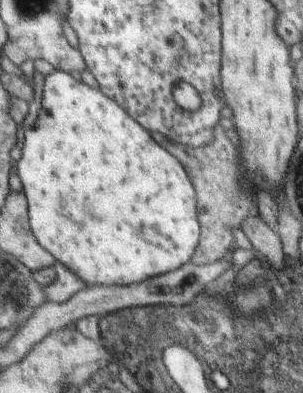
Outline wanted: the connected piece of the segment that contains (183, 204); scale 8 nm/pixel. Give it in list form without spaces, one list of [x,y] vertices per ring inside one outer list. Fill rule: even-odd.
[[[56,70],[44,78],[43,101],[35,124],[24,133],[26,141],[24,155],[20,161],[18,175],[21,183],[24,183],[24,191],[30,199],[30,222],[36,239],[40,241],[46,251],[53,253],[57,261],[62,261],[66,267],[76,271],[76,275],[86,281],[88,286],[94,285],[132,285],[142,283],[146,279],[159,277],[175,271],[192,262],[194,253],[200,243],[200,221],[198,221],[197,191],[193,187],[189,173],[176,156],[169,153],[161,144],[154,140],[153,133],[142,127],[136,119],[132,119],[122,105],[116,103],[116,99],[110,99],[99,88],[89,87],[70,73]]]

